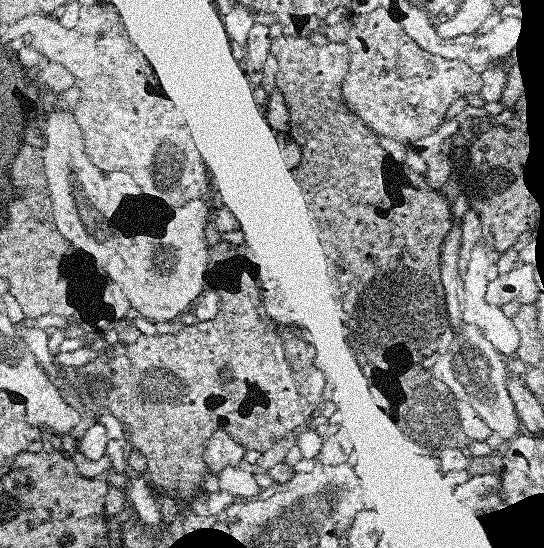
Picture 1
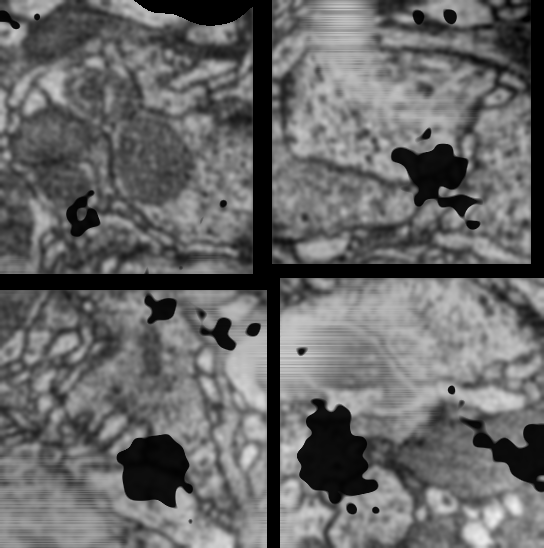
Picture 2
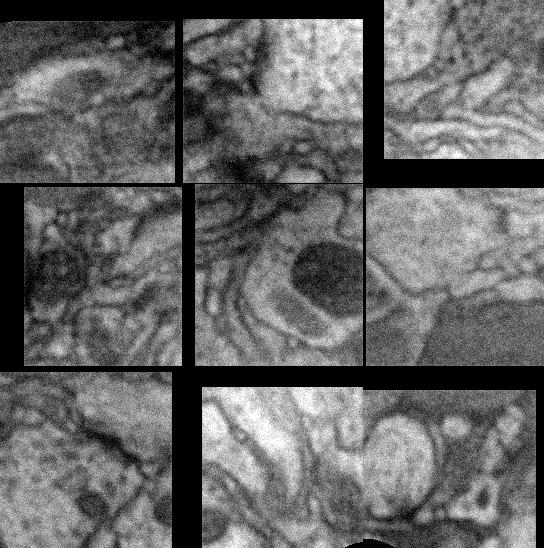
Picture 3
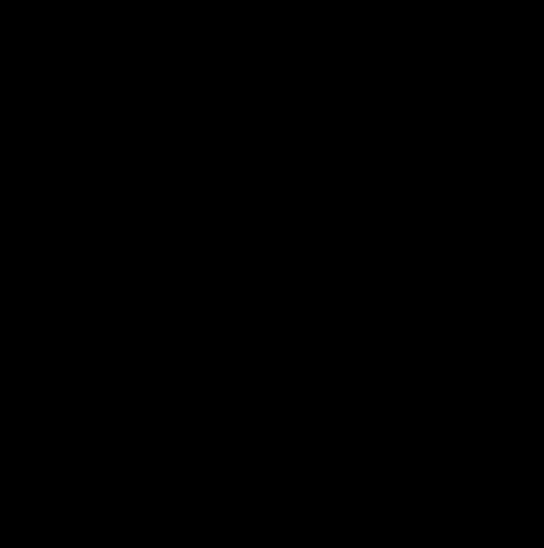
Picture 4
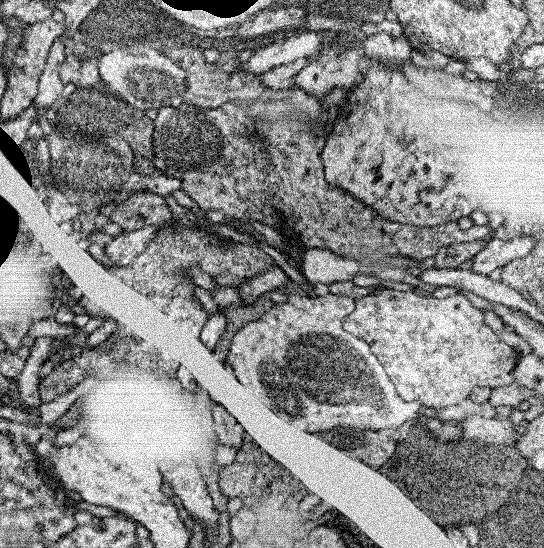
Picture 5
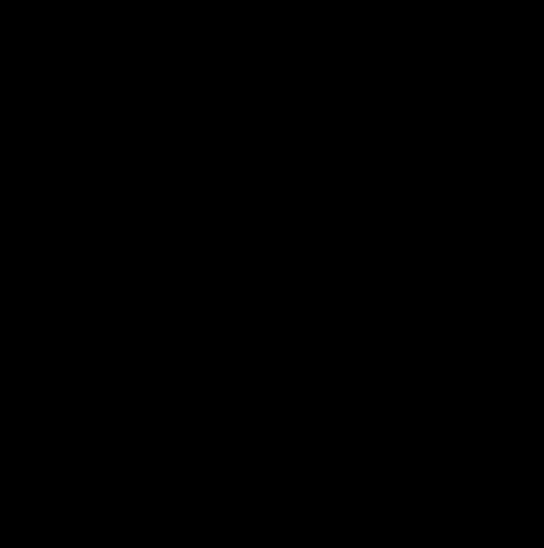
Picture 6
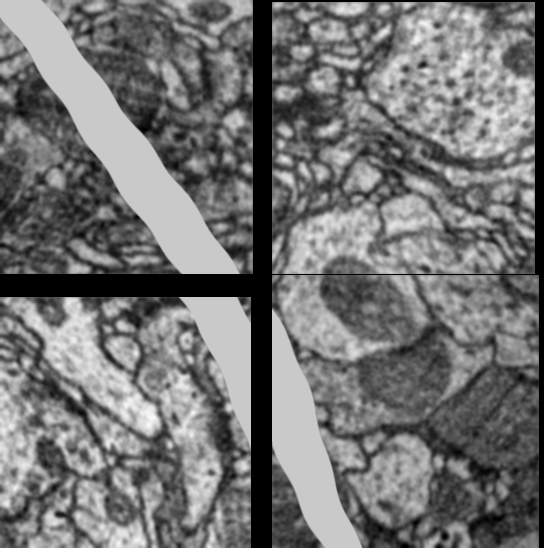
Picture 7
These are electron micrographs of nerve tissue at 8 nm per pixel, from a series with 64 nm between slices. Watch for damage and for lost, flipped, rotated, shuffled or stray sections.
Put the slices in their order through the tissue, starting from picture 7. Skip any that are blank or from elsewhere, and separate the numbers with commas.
7, 3, 5, 2, 1

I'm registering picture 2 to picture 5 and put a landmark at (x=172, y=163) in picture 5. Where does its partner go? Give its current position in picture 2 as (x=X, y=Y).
(x=137, y=187)

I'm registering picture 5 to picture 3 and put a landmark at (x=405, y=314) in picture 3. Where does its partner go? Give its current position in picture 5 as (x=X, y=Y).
(x=388, y=416)

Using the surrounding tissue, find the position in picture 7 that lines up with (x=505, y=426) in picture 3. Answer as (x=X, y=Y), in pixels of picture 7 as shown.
(x=493, y=492)

